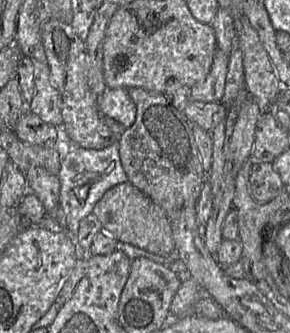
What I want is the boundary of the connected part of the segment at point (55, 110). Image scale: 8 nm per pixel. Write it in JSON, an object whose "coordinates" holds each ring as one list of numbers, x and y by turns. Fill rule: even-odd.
{"coordinates":[[46,62,34,69,35,93,27,110,39,116,44,122,61,128,61,98,50,81,50,70]]}

